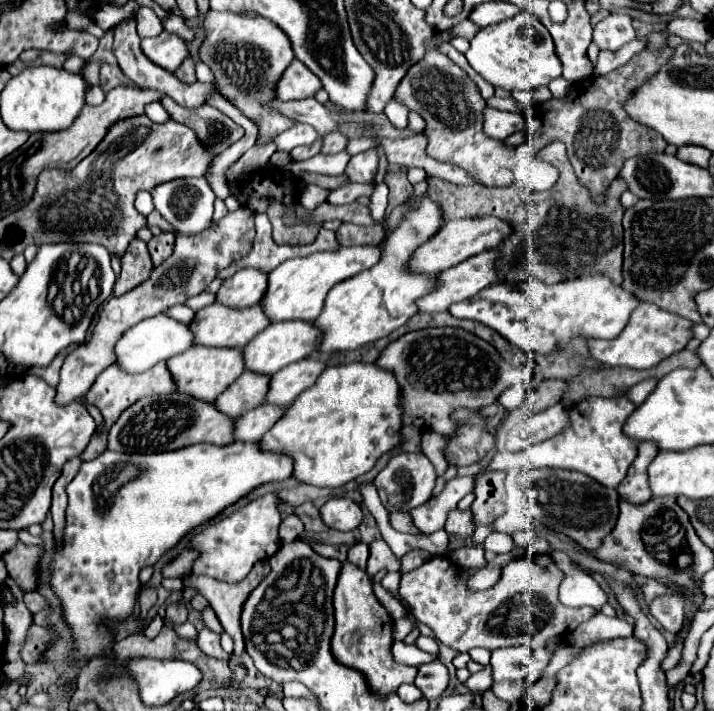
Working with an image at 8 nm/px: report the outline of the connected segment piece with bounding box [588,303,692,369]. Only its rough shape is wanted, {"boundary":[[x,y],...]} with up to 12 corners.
{"boundary":[[642,303],[610,341],[588,341],[608,367],[652,369],[684,349],[692,321]]}

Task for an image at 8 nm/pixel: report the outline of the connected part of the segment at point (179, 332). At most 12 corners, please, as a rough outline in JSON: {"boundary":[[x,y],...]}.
{"boundary":[[156,315],[114,345],[116,365],[144,373],[186,351],[186,323]]}

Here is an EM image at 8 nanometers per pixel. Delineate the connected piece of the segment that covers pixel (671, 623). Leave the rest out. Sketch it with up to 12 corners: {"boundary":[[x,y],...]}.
{"boundary":[[664,595],[650,603],[658,623],[678,635],[684,597]]}

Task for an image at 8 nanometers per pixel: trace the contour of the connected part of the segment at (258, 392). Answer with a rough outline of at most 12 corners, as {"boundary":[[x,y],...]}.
{"boundary":[[244,371],[216,401],[236,419],[262,405],[264,375]]}

